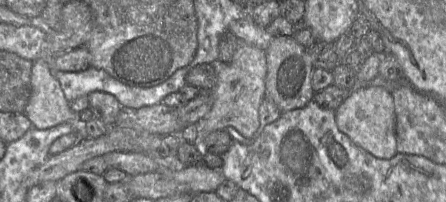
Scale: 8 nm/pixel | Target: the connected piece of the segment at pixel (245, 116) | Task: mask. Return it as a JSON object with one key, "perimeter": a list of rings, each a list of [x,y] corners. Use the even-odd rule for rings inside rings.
{"perimeter":[[[240,42],[230,62],[213,62],[217,82],[212,88],[213,106],[200,122],[204,135],[213,131],[235,127],[243,136],[252,138],[260,126],[259,106],[265,97],[267,60],[266,52],[254,45]]]}

